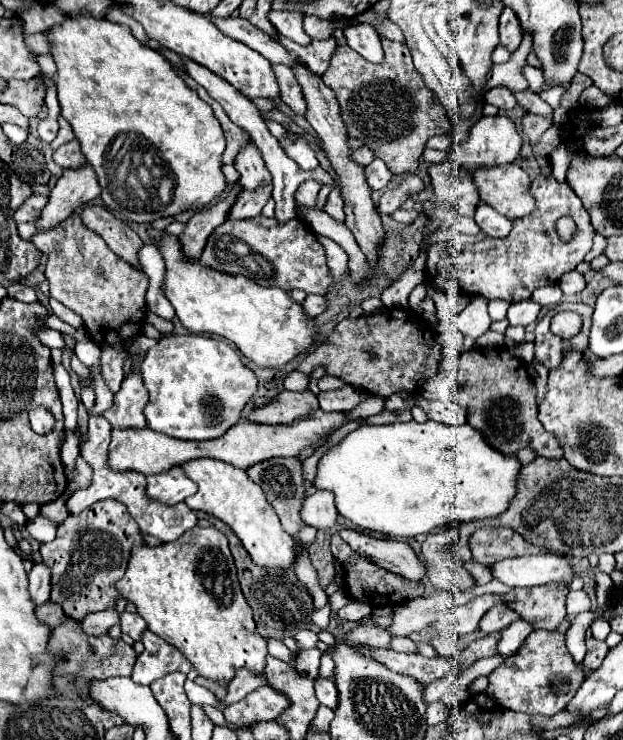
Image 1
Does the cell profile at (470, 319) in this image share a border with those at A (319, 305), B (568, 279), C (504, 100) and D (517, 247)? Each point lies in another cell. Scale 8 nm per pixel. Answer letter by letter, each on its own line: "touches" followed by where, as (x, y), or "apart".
A: apart
B: apart
C: apart
D: touches (481, 295)

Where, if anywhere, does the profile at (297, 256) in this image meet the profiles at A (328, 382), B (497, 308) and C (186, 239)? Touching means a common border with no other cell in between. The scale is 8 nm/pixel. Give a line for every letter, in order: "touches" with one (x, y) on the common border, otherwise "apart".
A: apart
B: apart
C: touches (209, 237)

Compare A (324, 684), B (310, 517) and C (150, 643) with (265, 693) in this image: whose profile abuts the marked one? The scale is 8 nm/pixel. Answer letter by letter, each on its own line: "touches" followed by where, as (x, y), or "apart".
A: apart
B: apart
C: apart

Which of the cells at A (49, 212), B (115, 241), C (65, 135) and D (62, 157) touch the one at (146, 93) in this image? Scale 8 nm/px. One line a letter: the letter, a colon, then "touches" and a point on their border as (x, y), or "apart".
A: touches (95, 179)
B: touches (114, 213)
C: touches (70, 125)
D: touches (82, 150)

